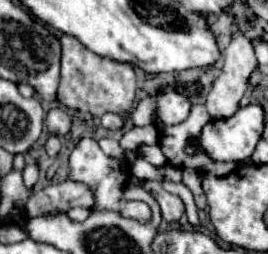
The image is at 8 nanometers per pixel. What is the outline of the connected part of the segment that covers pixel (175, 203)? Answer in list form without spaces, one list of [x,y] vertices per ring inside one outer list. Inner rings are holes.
[[[145,181],[145,187],[147,187],[147,189],[153,193],[153,197],[159,201],[161,211],[163,211],[163,219],[165,219],[167,223],[179,221],[179,217],[181,217],[183,211],[185,211],[183,201],[181,201],[177,195],[167,193],[159,181]]]

